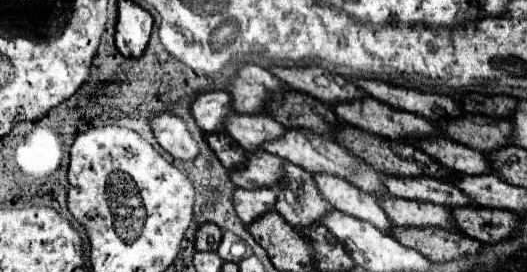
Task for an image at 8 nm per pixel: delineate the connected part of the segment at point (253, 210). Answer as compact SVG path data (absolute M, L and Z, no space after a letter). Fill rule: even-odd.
M260 187L260 189L234 189L234 209L242 223L252 223L266 211L270 211L276 203L276 187Z

